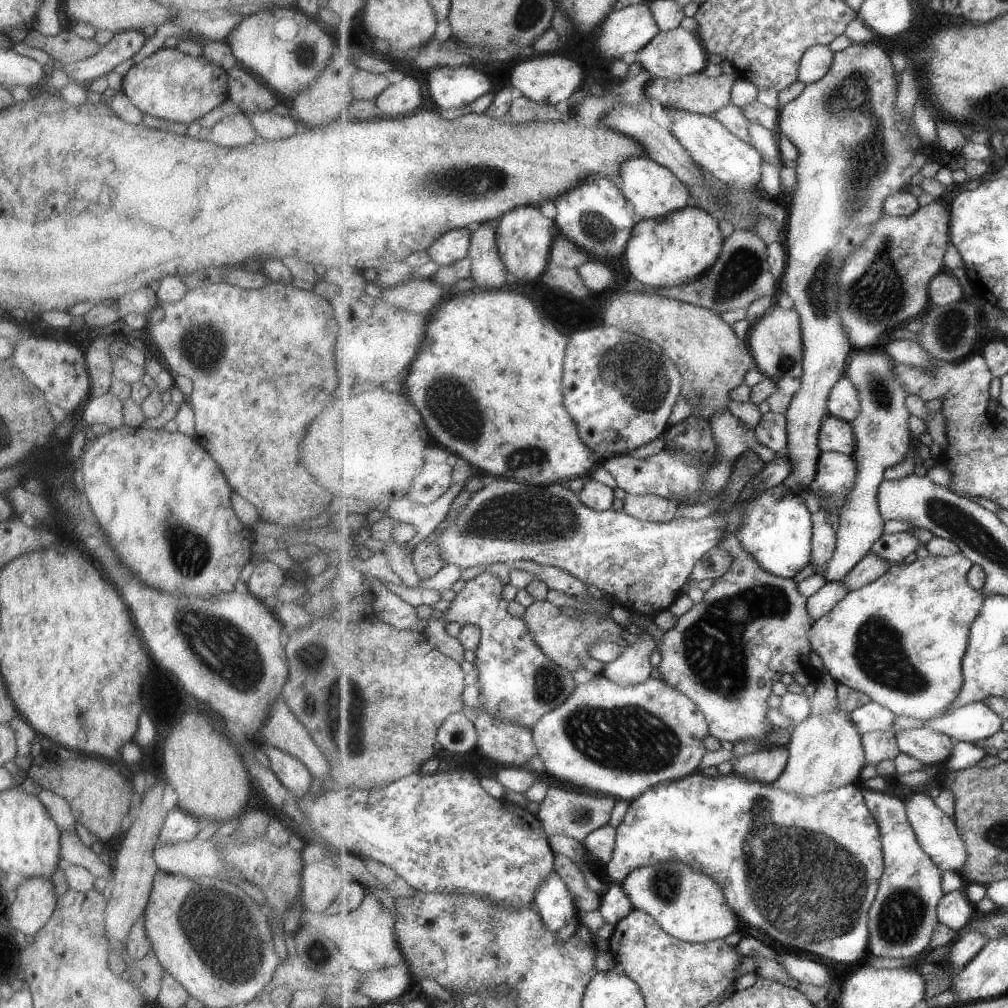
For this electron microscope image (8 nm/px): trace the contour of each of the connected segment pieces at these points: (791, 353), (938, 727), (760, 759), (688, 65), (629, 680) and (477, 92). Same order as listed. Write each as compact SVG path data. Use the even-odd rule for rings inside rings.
M774 302L764 315L758 317L751 324L747 341L759 371L775 382L779 382L785 376L801 379L804 373L805 347L802 316L797 312L797 308L794 306L783 308Z
M974 702L951 710L943 717L927 720L925 728L968 743L981 742L1004 730L1005 718L983 702Z
M787 746L767 747L741 758L735 756L734 749L728 752L721 749L706 756L702 766L699 767L699 772L709 766L718 766L721 769L727 768L739 776L745 776L749 780L772 784L786 771L789 759L790 749Z
M676 28L670 31L661 31L645 48L641 48L631 60L640 64L643 70L650 73L651 78L668 78L677 80L684 76L701 72L709 63L710 54L707 52L706 45L698 36L696 30L688 32L685 28Z
M646 628L638 634L637 642L627 645L625 652L615 662L606 663L603 674L607 680L613 680L621 686L641 684L651 678L651 656L655 648L658 648L657 638Z
M459 65L455 68L437 66L428 71L427 81L430 96L440 110L461 108L461 106L468 107L471 102L475 102L477 98L488 93L491 90L491 84L493 84L487 74L466 65Z

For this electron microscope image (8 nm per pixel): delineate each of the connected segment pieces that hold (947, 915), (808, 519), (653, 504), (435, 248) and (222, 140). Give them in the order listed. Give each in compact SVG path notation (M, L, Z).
M960 888L949 894L945 894L939 902L938 915L941 923L959 932L962 928L973 921L973 914L977 908L967 898L965 889Z
M788 482L771 488L759 488L759 492L755 494L747 508L749 516L745 518L738 537L743 548L751 553L767 572L792 579L805 566L811 564L815 517L809 512L801 496L791 492Z
M627 494L623 500L623 510L639 520L666 523L679 516L680 506L676 501L655 494Z
M459 228L446 232L428 248L430 258L439 265L450 265L468 256L472 229Z
M243 112L225 115L210 128L207 139L225 148L243 146L257 139L257 134Z

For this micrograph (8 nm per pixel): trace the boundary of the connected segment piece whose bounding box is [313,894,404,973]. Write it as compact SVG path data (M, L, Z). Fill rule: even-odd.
M367 894L363 902L349 913L318 915L313 926L332 940L343 956L349 952L356 973L379 972L385 968L395 968L404 961L404 953L396 932L396 914L373 894Z

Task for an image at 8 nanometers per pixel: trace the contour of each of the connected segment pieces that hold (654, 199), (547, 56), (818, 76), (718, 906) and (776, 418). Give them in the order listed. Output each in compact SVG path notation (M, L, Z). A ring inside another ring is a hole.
M646 156L631 158L627 164L623 164L621 174L616 180L621 178L621 192L627 196L627 200L635 206L637 218L663 218L670 215L671 212L677 212L681 208L687 208L693 203L692 193L679 177L671 172L671 169L655 162L655 160Z
M560 51L534 53L529 58L523 58L512 69L510 81L512 86L520 94L525 95L537 102L547 102L547 104L559 104L563 100L569 100L575 92L582 88L586 72L581 64L569 57L567 53Z
M815 45L806 51L800 64L800 80L811 84L825 78L833 68L834 52L829 46Z
M667 860L655 866L635 868L621 885L635 909L654 916L665 932L679 940L704 943L737 931L739 916L727 902L723 886L719 886L713 876L701 874L683 862Z
M769 410L761 416L755 427L757 440L777 452L788 448L788 418L786 414L776 413Z

